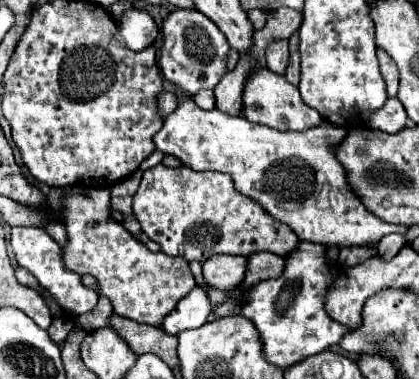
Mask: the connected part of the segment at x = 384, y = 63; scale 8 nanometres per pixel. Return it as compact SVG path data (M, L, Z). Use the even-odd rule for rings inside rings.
M377 50L377 58L379 58L379 68L381 68L381 74L383 74L383 80L387 84L387 96L393 98L393 96L397 96L397 86L399 86L397 66L389 58L389 54L385 54L383 50Z

